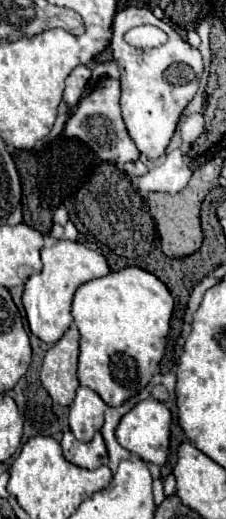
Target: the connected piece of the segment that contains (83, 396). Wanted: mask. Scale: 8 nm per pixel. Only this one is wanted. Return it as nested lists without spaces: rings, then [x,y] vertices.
[[[79,386],[77,396],[69,410],[69,428],[81,442],[91,442],[93,434],[103,426],[103,412],[107,404],[89,388]]]

